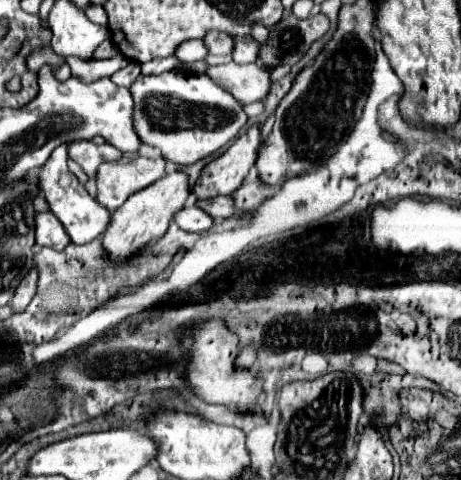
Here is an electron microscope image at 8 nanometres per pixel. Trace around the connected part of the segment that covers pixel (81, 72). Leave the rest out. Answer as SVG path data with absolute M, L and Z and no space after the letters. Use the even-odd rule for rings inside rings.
M118 53L112 59L104 59L104 61L96 61L96 59L86 61L86 59L78 59L78 57L64 57L64 61L70 65L72 75L80 77L84 83L96 81L102 77L110 77L128 65L128 59L122 53Z

